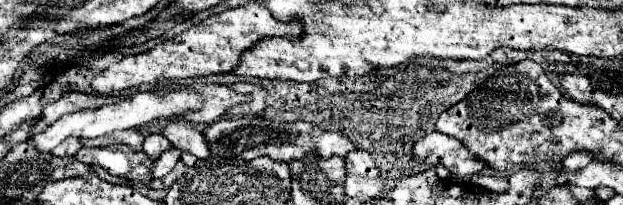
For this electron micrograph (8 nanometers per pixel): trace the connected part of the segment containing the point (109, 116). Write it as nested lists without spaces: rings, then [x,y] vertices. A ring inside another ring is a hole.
[[[170,90],[164,94],[156,94],[156,92],[136,92],[132,96],[128,96],[126,100],[114,102],[114,104],[106,104],[94,110],[80,110],[80,112],[72,112],[62,116],[60,120],[56,120],[52,126],[48,126],[44,132],[36,134],[30,144],[36,146],[42,152],[50,152],[52,148],[56,148],[64,138],[74,136],[74,138],[98,138],[104,134],[112,134],[116,130],[128,130],[128,128],[138,128],[146,122],[158,120],[158,118],[180,118],[186,112],[196,112],[200,110],[204,104],[202,94],[194,92],[194,90]]]

